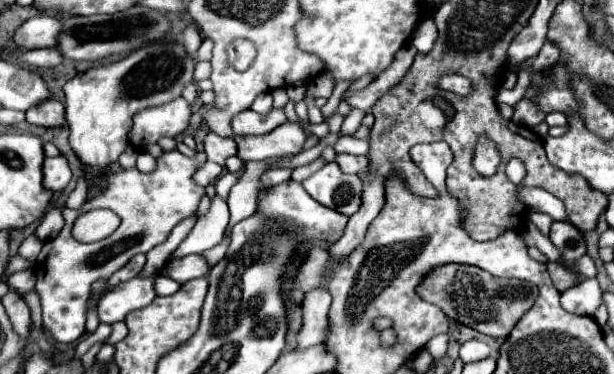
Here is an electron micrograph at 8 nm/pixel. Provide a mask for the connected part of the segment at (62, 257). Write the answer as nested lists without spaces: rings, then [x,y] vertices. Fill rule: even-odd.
[[[177,149],[163,151],[157,157],[157,167],[151,173],[141,173],[137,167],[131,169],[111,169],[107,175],[99,179],[99,193],[85,201],[81,209],[63,209],[65,227],[61,233],[43,243],[41,255],[35,261],[37,285],[35,291],[41,297],[43,307],[43,327],[51,333],[57,343],[75,343],[85,335],[85,305],[91,295],[91,287],[97,281],[109,279],[115,271],[119,271],[133,255],[147,253],[159,243],[163,243],[169,231],[187,215],[197,211],[197,205],[205,193],[205,187],[193,183],[193,171],[205,163],[205,153],[197,153],[197,157],[185,157]],[[105,207],[121,217],[121,225],[105,237],[105,241],[97,243],[79,243],[71,235],[73,221],[89,209]]]

